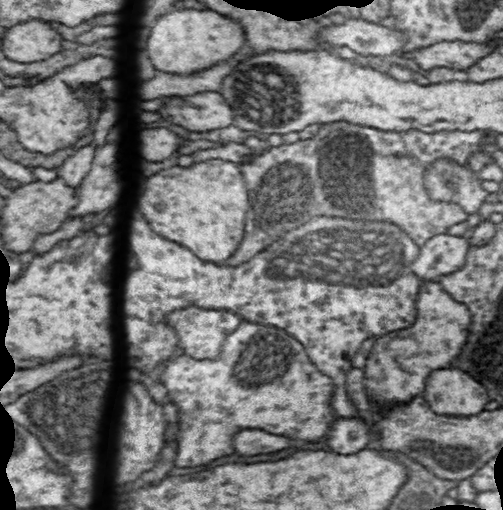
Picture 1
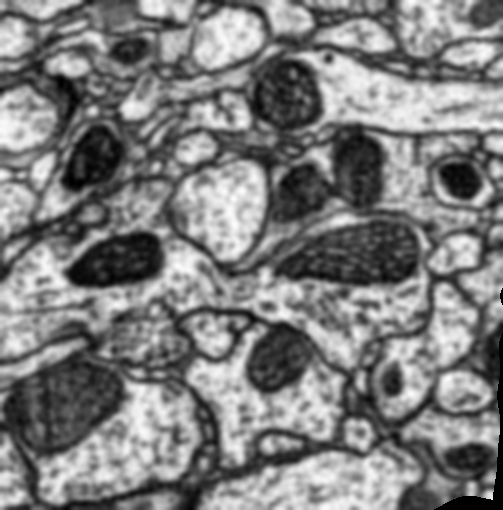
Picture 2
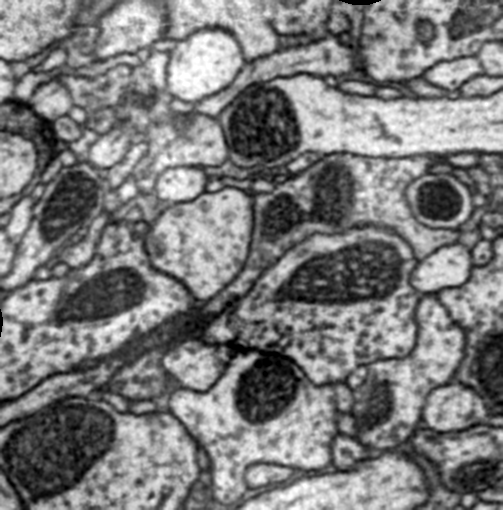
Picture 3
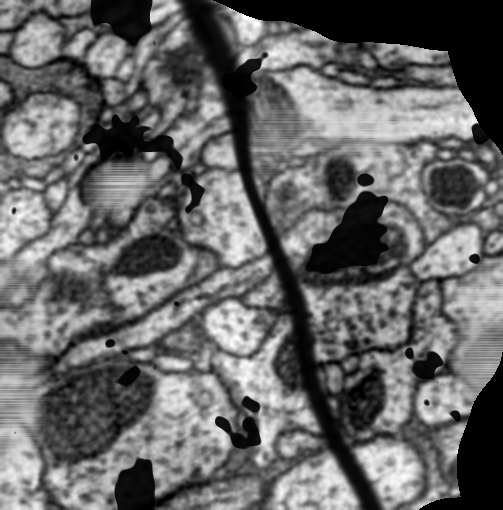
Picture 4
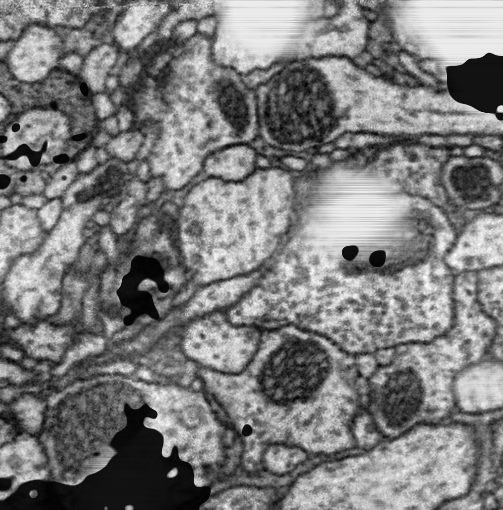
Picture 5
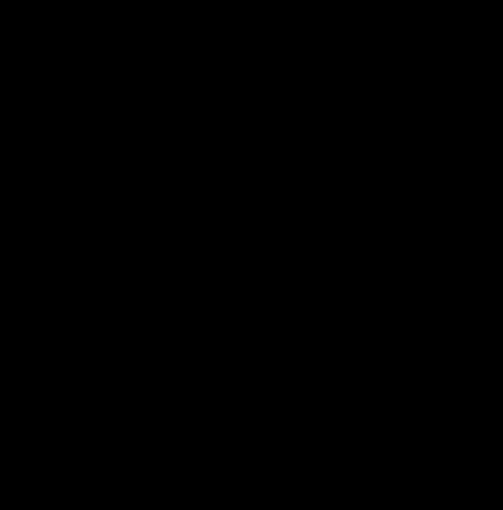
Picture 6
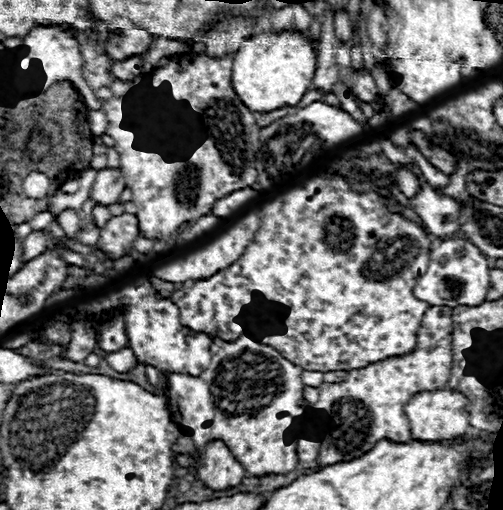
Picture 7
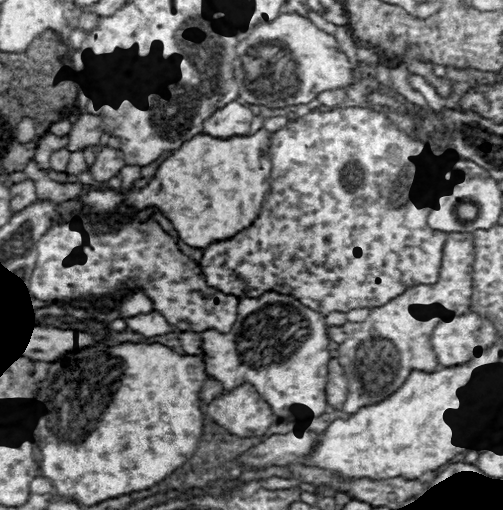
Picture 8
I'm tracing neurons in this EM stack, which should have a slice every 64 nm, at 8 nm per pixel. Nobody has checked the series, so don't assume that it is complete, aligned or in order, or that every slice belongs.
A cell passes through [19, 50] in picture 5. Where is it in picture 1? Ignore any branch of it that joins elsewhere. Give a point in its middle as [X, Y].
[34, 41]

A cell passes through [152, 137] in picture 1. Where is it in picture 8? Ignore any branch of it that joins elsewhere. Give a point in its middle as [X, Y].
[234, 121]

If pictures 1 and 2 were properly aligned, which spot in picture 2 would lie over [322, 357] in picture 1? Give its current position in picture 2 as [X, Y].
[334, 358]

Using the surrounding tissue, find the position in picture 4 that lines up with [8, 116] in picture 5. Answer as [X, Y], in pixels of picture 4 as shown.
[13, 101]

